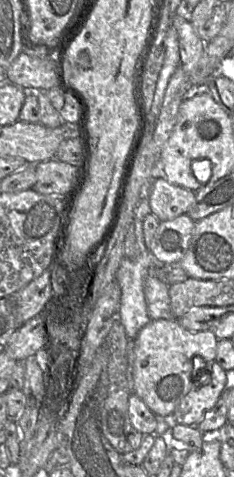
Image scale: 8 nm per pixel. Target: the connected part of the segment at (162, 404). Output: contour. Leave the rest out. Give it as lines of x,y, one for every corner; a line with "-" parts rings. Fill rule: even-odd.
151,320
134,339
134,392
156,416
174,412
181,399
193,388
192,359
201,357
205,363
216,358
218,338
211,331
192,332
183,328
177,320

